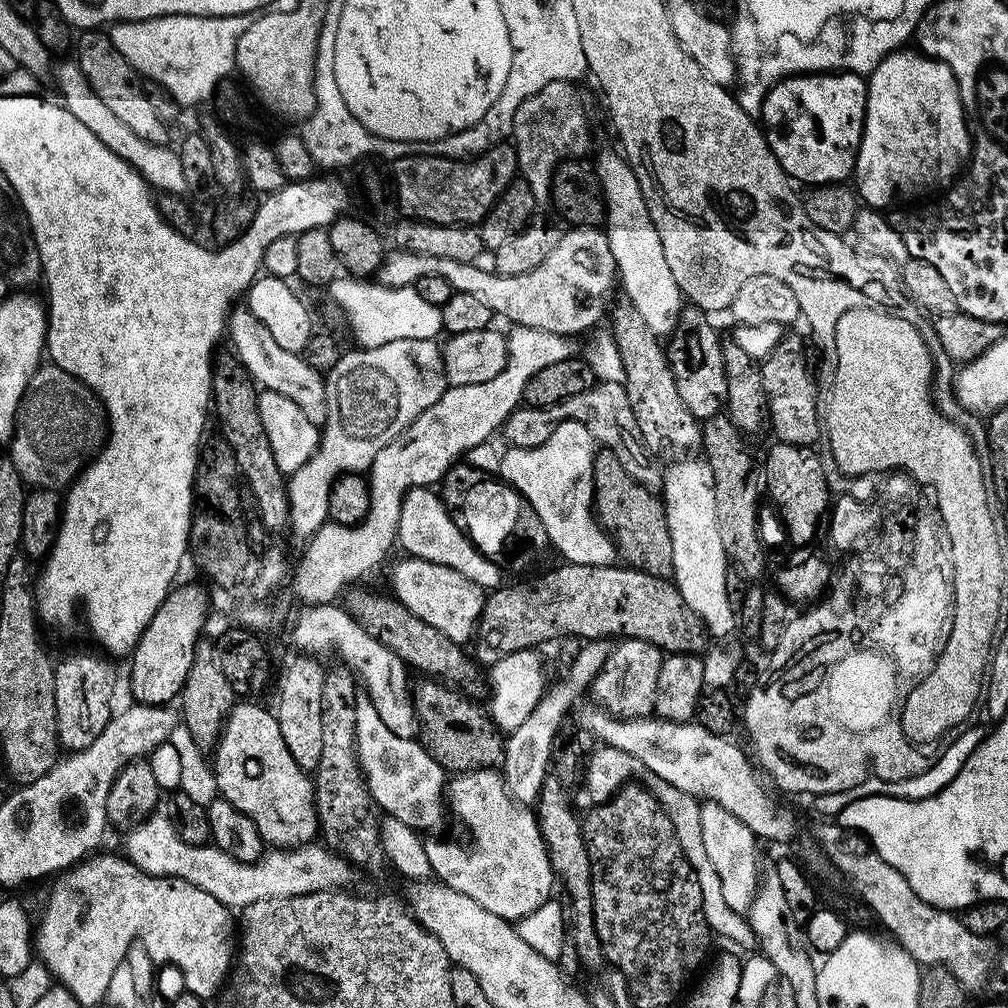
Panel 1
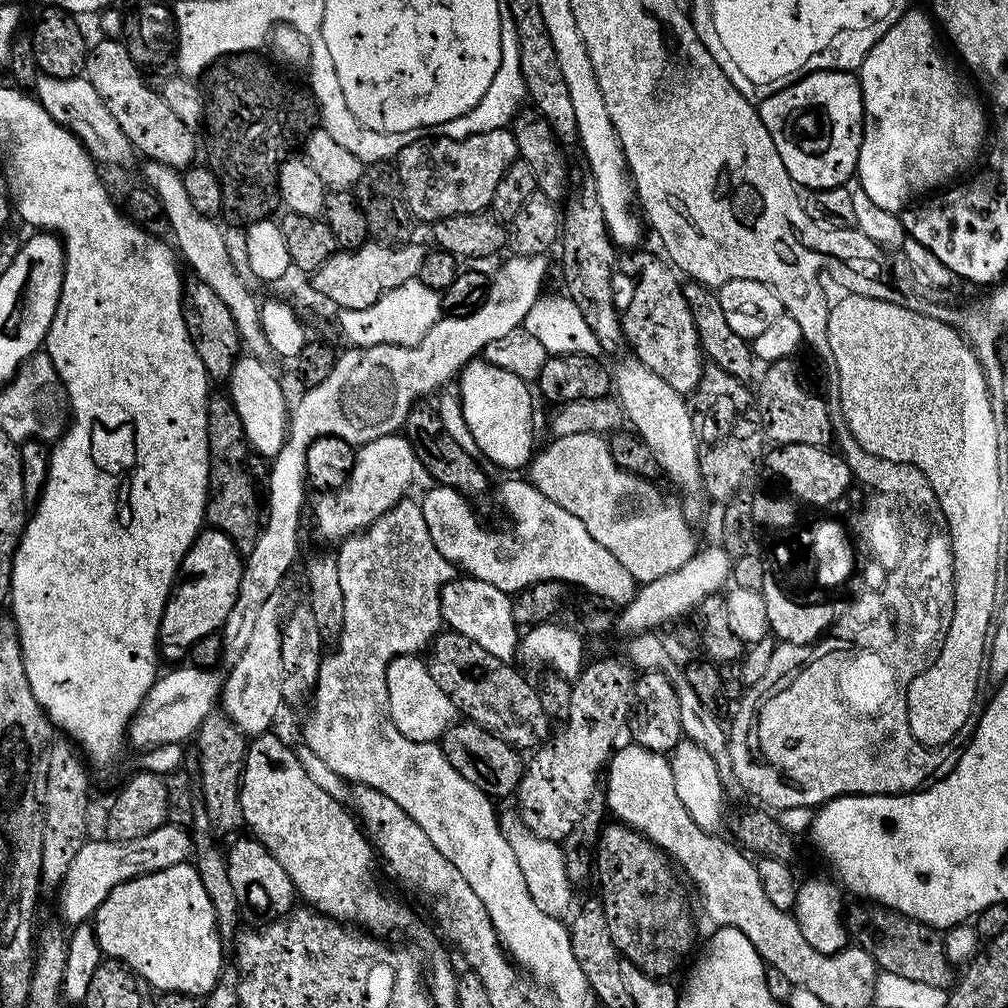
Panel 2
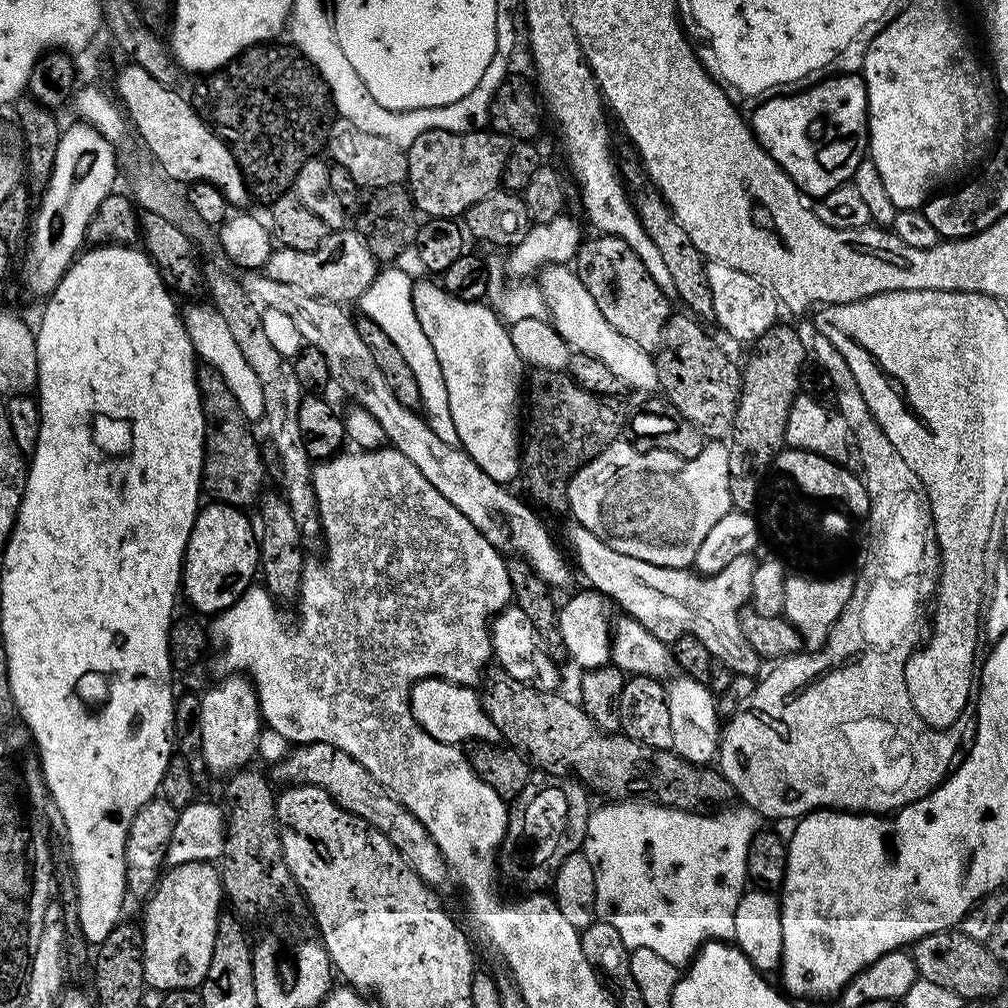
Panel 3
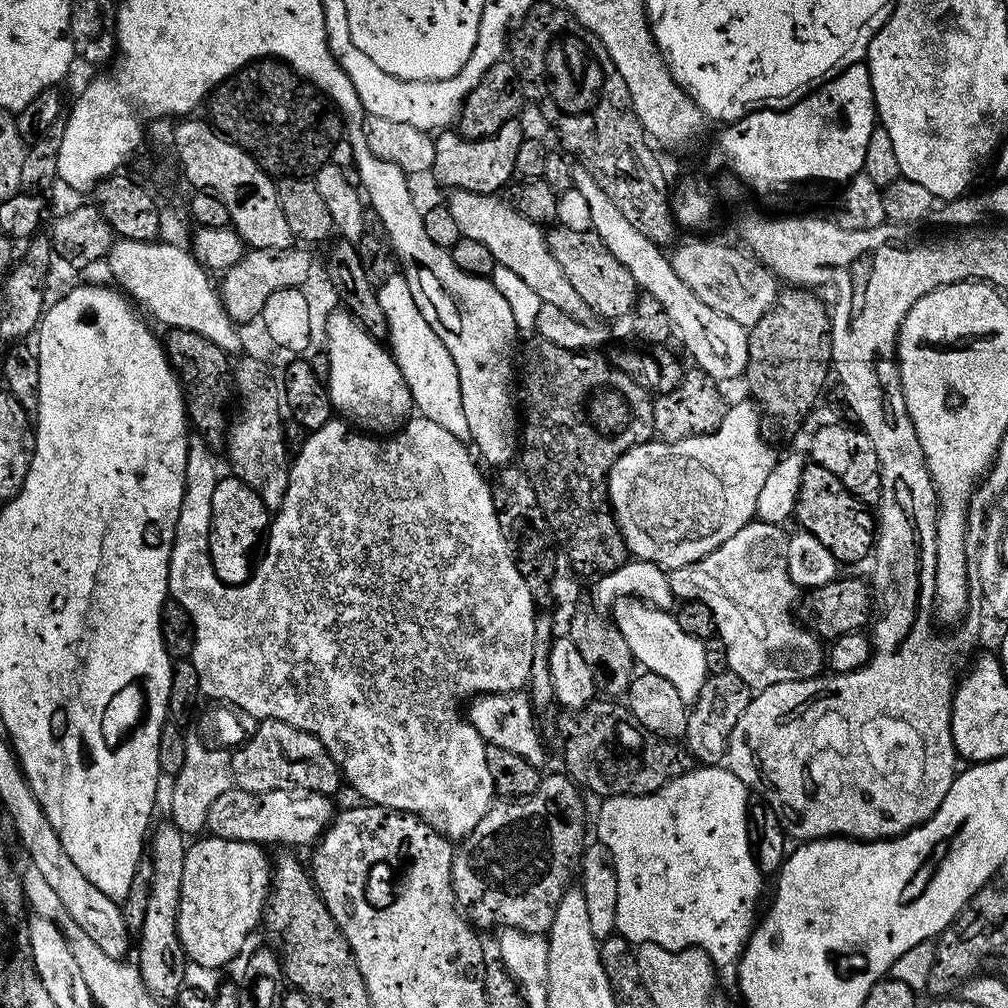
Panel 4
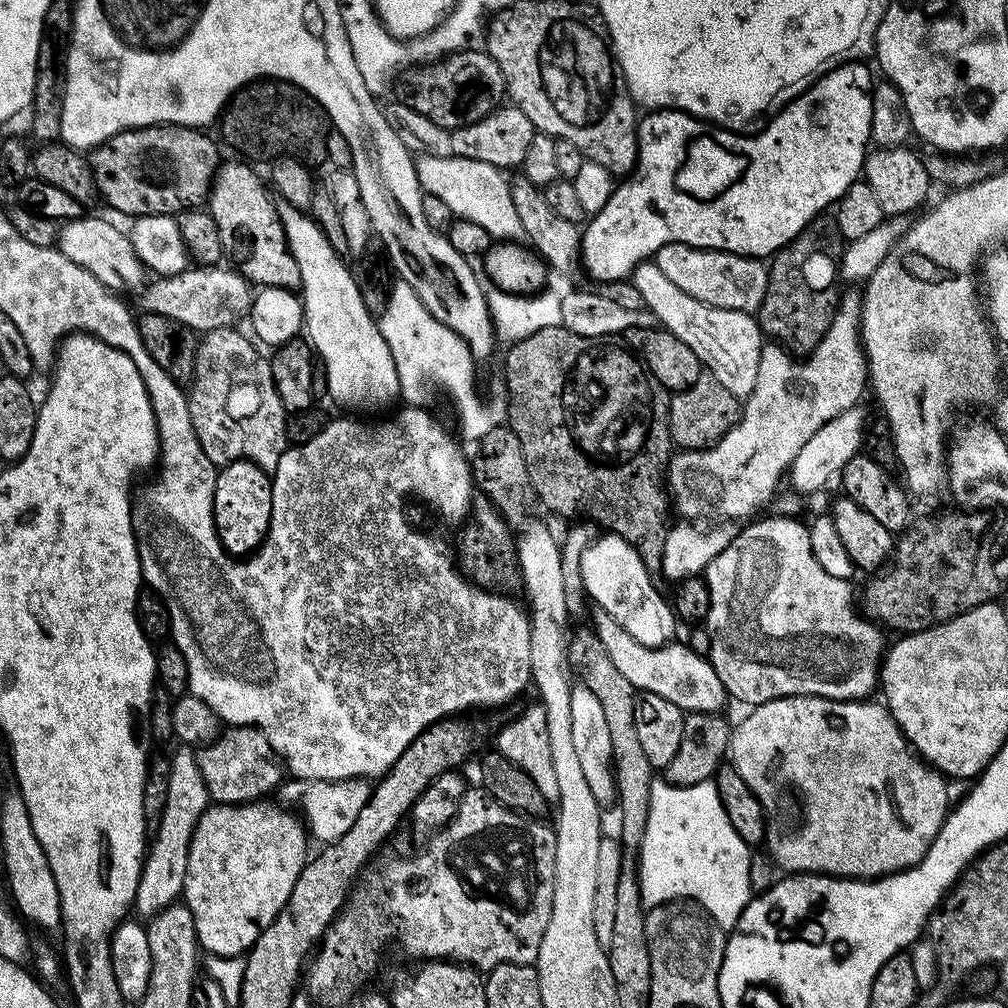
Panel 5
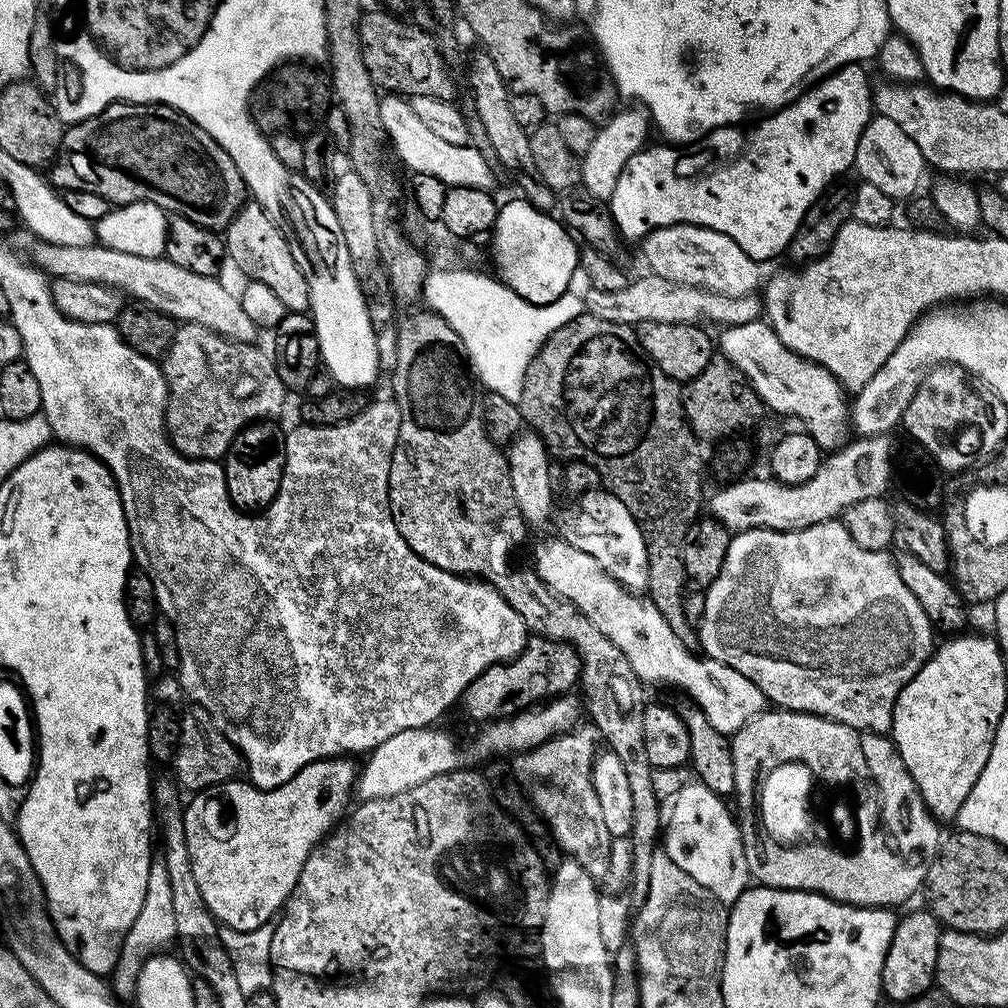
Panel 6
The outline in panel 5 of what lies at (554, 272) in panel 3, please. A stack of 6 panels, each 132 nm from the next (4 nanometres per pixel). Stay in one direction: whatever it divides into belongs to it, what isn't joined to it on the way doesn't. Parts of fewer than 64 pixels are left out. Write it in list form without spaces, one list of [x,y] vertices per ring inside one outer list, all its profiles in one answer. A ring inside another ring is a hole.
[[[432,152],[417,155],[415,162],[421,189],[442,198],[442,202],[450,206],[453,217],[475,222],[501,241],[515,241],[521,235],[518,210],[514,210],[512,184],[501,169],[485,160],[454,155],[436,156]]]

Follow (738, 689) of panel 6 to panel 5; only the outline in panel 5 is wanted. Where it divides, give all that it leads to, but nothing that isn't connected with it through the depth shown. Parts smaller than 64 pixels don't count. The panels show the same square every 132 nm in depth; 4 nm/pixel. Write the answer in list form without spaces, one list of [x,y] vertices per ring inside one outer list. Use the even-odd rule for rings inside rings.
[[[597,607],[596,636],[606,646],[606,654],[610,654],[614,666],[630,682],[637,693],[649,692],[658,694],[658,698],[666,698],[666,702],[674,702],[685,714],[691,712],[719,713],[726,701],[726,689],[718,678],[711,661],[696,652],[687,643],[671,642],[660,648],[651,648],[635,641],[606,610]]]

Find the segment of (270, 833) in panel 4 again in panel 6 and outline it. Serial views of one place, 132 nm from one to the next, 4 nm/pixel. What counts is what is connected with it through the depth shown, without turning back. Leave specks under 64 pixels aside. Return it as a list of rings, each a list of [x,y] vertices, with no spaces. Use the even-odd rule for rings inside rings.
[[[440,726],[402,730],[402,734],[394,734],[386,738],[386,742],[373,748],[367,753],[365,760],[368,761],[359,769],[354,789],[361,801],[400,794],[402,790],[410,790],[410,786],[418,786],[418,782],[426,782],[461,767],[455,738],[450,733],[443,732]]]

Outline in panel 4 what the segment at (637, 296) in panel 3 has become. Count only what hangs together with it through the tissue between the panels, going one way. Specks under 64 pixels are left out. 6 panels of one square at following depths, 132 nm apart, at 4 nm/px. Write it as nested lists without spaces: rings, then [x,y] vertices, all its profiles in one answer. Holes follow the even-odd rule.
[[[559,226],[547,229],[548,249],[554,254],[554,262],[562,266],[562,274],[566,274],[566,282],[574,286],[578,298],[586,302],[589,313],[593,317],[605,316],[608,320],[616,320],[619,316],[627,317],[632,311],[634,302],[638,295],[638,289],[630,270],[606,250],[602,238],[591,230],[579,232]]]

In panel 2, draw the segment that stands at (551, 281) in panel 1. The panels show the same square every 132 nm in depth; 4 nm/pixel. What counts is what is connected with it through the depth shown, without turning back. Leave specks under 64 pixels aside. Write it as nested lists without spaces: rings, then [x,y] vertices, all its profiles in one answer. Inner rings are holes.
[[[379,242],[361,244],[355,250],[338,250],[318,271],[311,273],[311,282],[322,295],[330,298],[337,309],[362,310],[378,298],[382,298],[394,286],[402,286],[402,282],[410,282],[420,275],[425,245],[409,242],[399,246],[389,246]]]

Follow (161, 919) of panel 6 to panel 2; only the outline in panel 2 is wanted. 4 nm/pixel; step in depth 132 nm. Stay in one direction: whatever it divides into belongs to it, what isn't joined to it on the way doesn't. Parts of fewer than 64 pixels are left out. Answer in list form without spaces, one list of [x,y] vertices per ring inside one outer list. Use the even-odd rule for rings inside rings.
[[[279,599],[268,600],[259,611],[255,620],[255,627],[247,641],[246,650],[232,668],[227,669],[227,676],[222,681],[222,691],[219,703],[222,705],[223,715],[233,720],[245,737],[255,738],[263,736],[269,731],[272,719],[279,714],[284,704],[282,694],[282,657],[280,630],[282,610],[280,612]]]

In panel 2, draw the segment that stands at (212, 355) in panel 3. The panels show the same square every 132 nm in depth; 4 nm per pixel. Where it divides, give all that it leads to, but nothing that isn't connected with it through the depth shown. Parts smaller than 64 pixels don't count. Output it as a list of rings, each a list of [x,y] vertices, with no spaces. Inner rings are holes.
[[[241,355],[228,375],[226,395],[231,398],[234,410],[238,410],[238,418],[242,418],[242,430],[248,439],[249,449],[255,455],[257,452],[260,456],[273,458],[288,439],[290,400],[288,402],[284,397],[283,386],[264,362],[258,356]]]

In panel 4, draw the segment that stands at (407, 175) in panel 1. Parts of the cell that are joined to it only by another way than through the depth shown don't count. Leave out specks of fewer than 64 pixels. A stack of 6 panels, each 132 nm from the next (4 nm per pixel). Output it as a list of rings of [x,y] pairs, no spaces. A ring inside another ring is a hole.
[[[519,119],[506,122],[502,130],[481,140],[468,140],[456,130],[441,131],[435,137],[436,145],[434,146],[434,162],[430,169],[431,175],[436,175],[437,182],[445,184],[445,189],[448,190],[499,193],[501,191],[499,188],[513,179],[518,150],[526,138],[526,132],[520,123]]]

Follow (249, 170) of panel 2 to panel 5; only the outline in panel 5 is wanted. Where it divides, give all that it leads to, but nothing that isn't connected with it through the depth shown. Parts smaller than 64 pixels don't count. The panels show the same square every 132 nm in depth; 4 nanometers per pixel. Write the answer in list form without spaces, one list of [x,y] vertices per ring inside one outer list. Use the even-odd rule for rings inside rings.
[[[261,78],[236,91],[219,117],[219,128],[225,142],[252,162],[271,162],[277,156],[293,156],[303,164],[317,166],[328,158],[326,138],[330,121],[324,107],[317,97],[309,96],[283,78]]]

